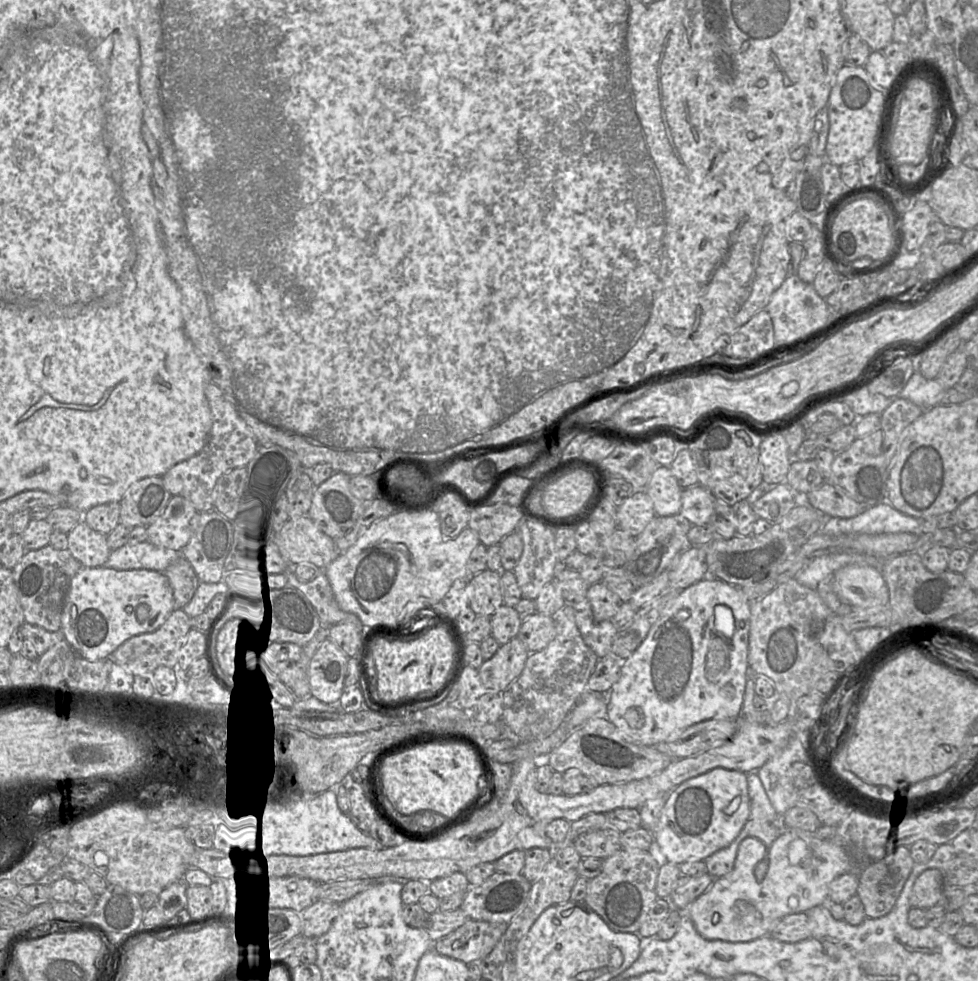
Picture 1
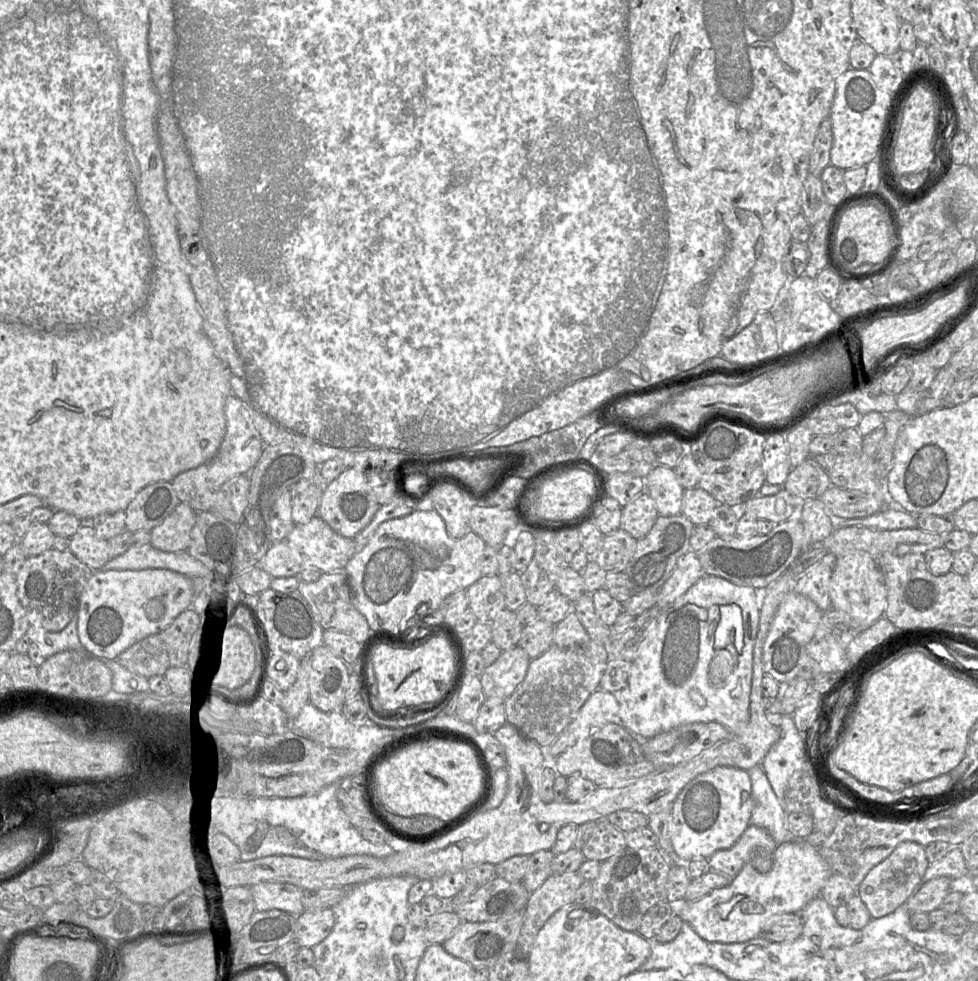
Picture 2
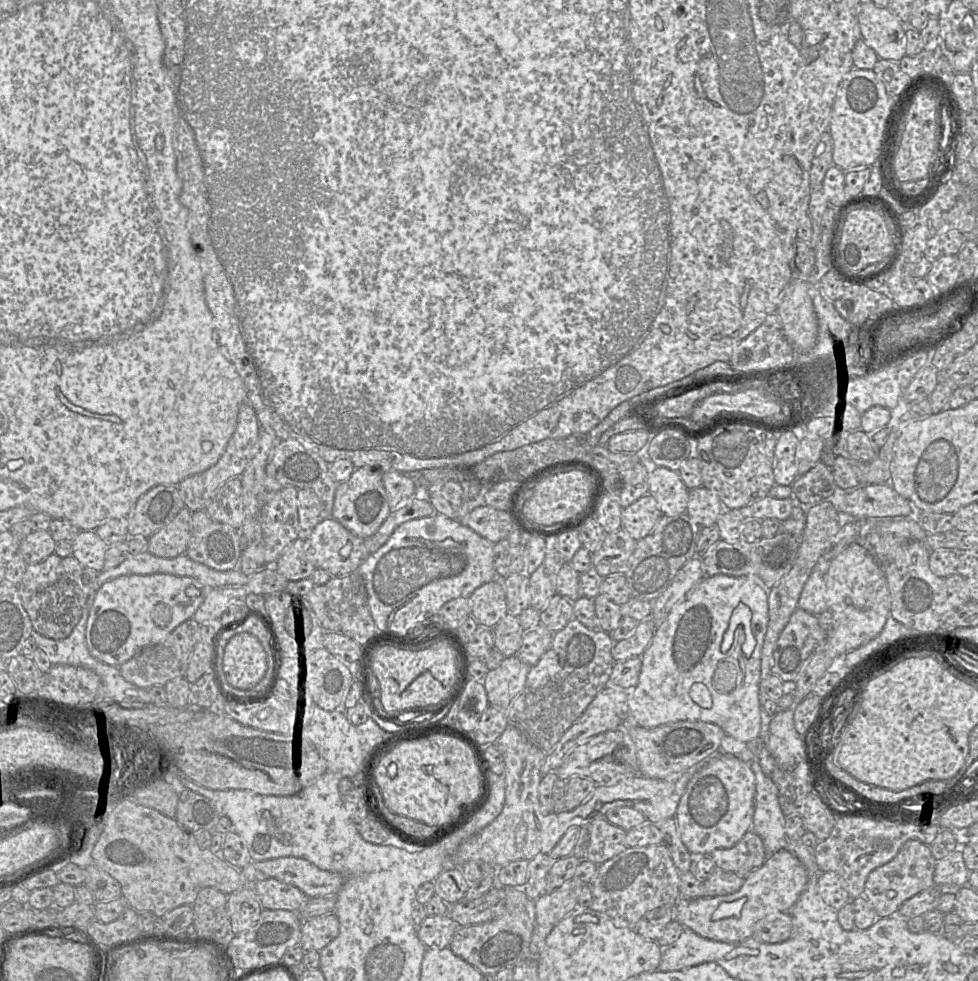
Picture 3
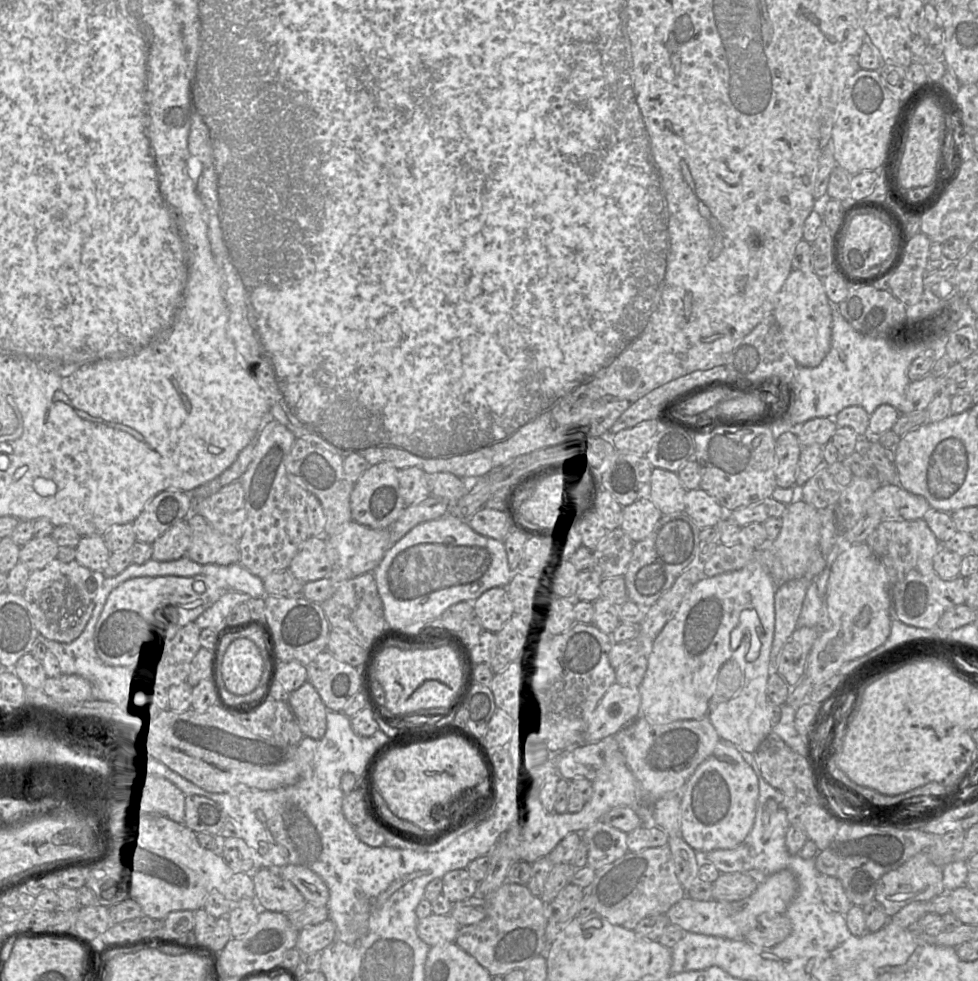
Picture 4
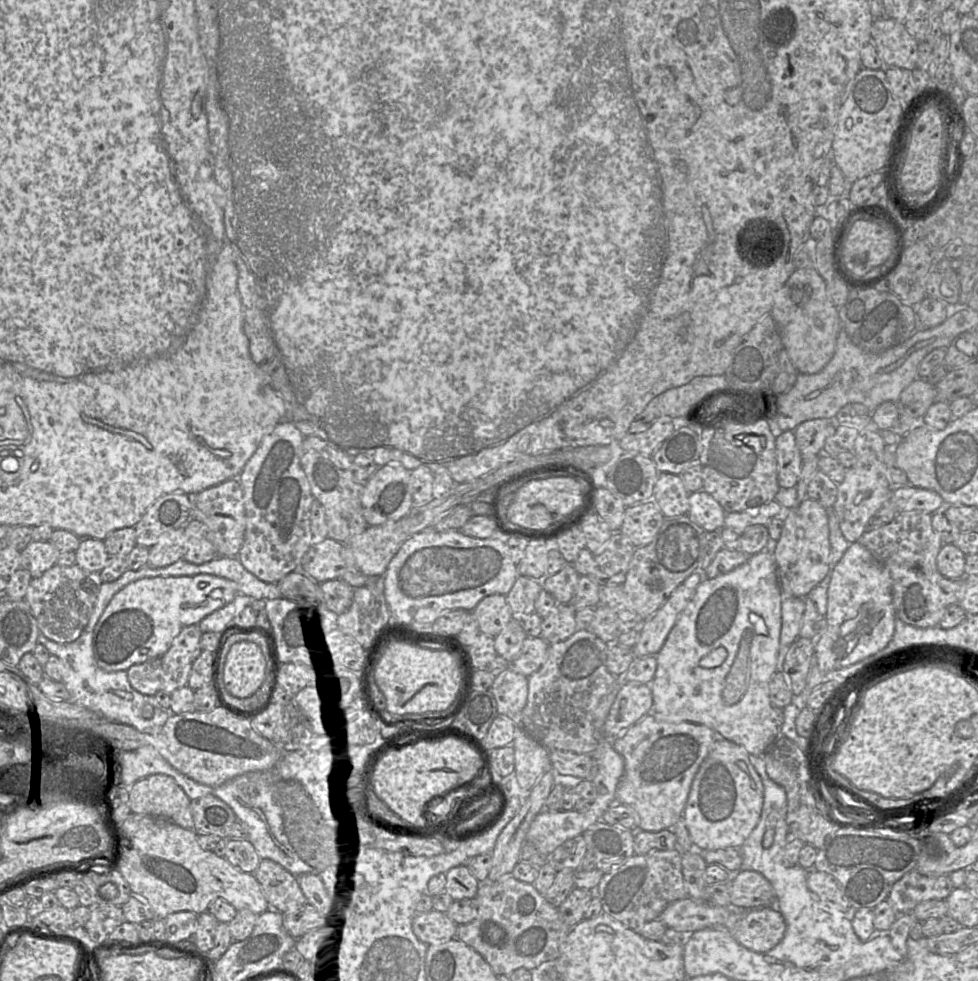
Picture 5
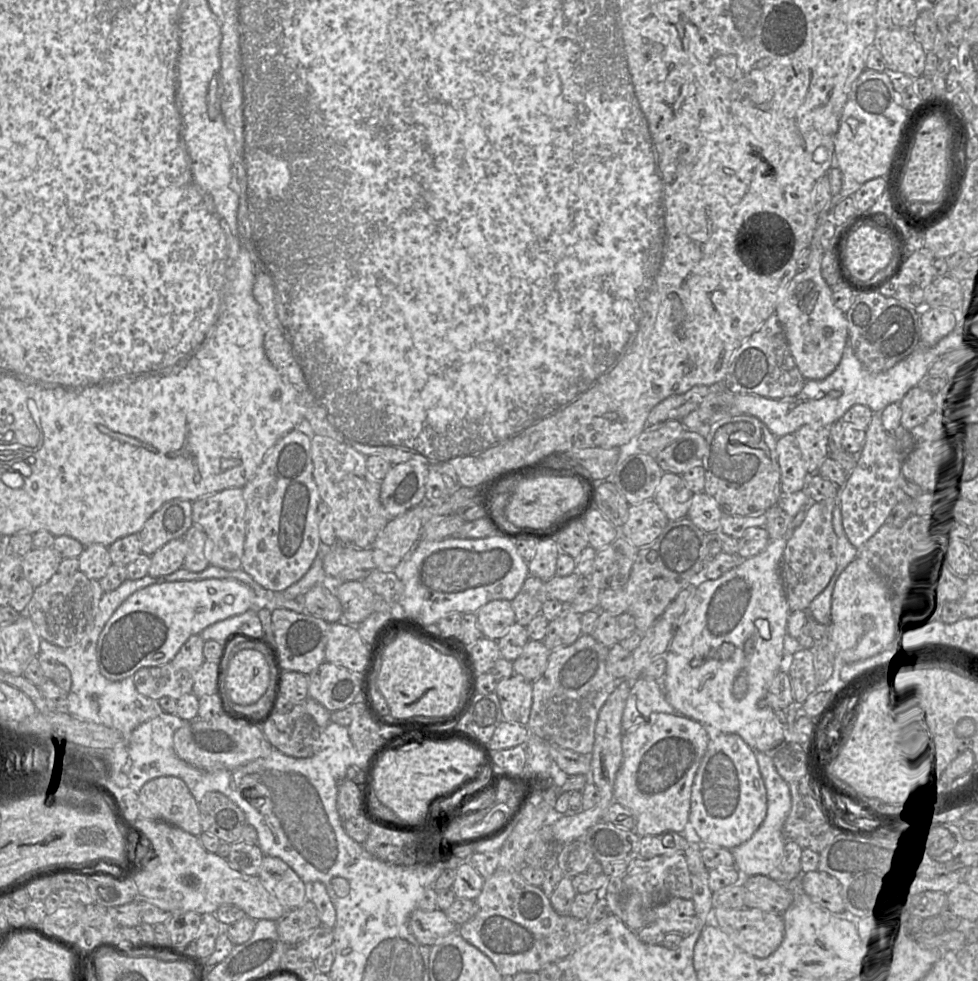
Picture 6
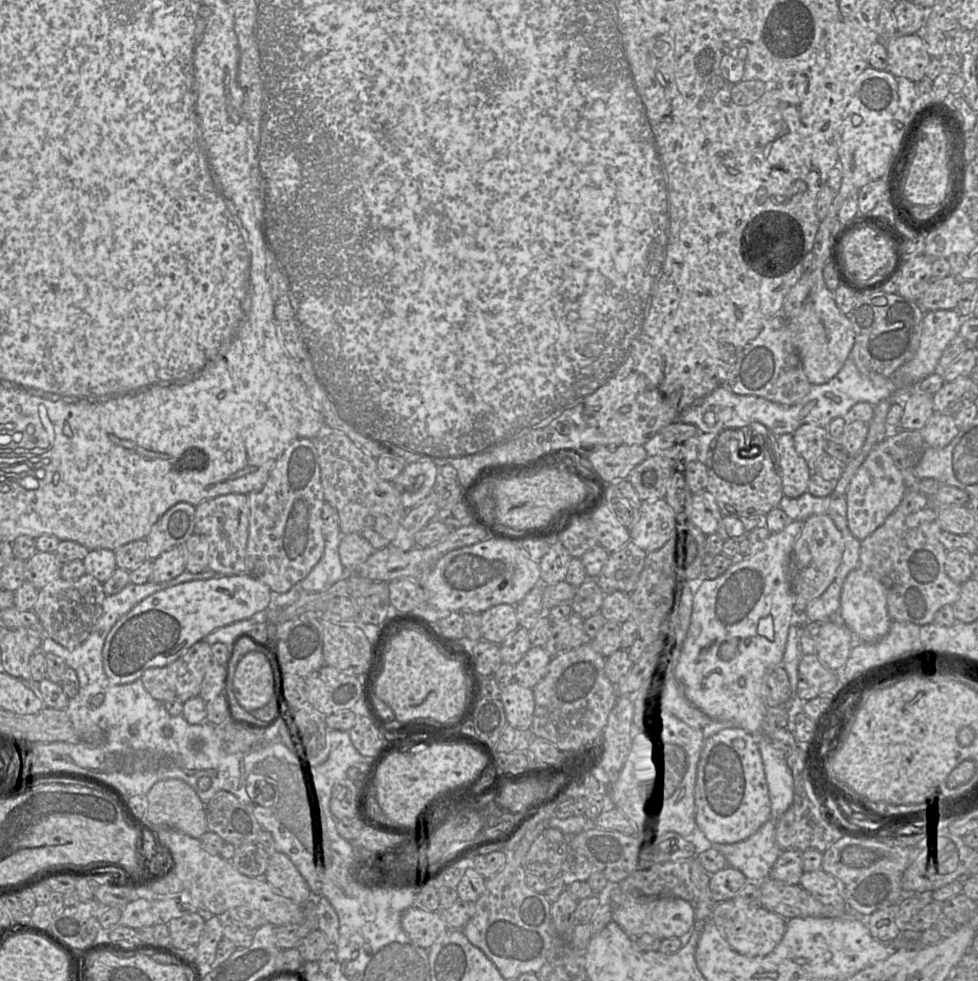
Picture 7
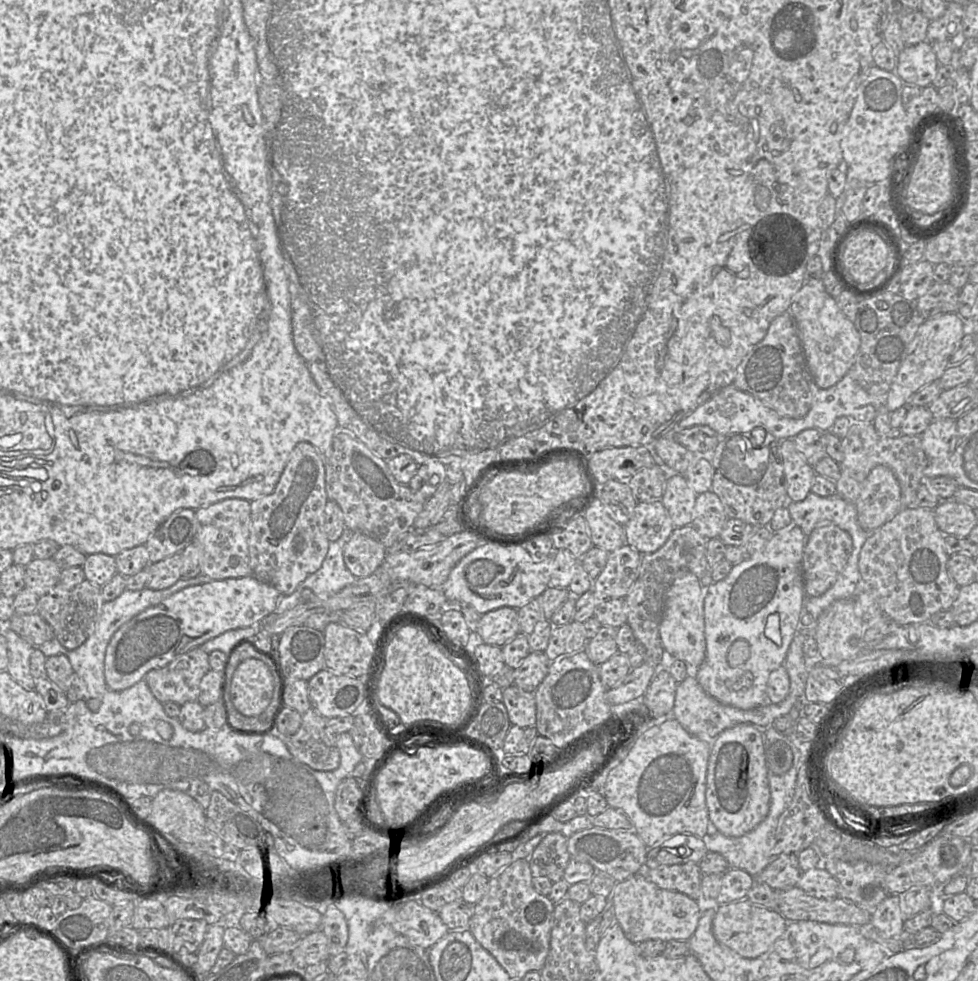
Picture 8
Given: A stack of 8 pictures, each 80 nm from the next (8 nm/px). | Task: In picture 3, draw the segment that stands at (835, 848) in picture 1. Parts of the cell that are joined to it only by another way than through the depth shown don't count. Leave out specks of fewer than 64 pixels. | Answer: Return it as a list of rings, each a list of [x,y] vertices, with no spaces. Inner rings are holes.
[[[782,849],[768,856],[765,863],[744,878],[742,887],[735,893],[678,900],[674,905],[674,919],[698,935],[715,941],[741,942],[753,935],[755,925],[772,913],[789,912],[808,882],[805,866],[790,851]]]

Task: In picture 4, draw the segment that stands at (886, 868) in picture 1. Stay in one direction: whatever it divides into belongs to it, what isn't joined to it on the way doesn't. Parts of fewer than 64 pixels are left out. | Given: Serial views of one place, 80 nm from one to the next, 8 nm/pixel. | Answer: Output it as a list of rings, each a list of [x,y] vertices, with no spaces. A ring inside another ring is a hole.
[[[917,853],[900,867],[884,874],[879,879],[874,900],[884,907],[889,917],[892,917],[909,903],[930,901],[945,892],[942,867],[932,863],[926,853]]]

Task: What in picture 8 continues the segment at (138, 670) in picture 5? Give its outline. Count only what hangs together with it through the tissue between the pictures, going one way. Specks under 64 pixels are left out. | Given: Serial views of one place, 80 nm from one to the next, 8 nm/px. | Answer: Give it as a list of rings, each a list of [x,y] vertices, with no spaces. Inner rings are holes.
[[[199,646],[181,654],[168,665],[149,671],[144,679],[158,701],[175,702],[182,706],[198,700],[201,681],[210,669],[209,654]]]

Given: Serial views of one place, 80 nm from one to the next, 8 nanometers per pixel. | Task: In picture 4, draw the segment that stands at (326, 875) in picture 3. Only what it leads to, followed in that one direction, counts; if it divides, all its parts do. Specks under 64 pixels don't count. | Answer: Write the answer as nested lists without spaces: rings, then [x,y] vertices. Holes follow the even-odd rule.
[[[286,865],[284,867],[281,867],[280,869],[270,869],[270,870],[276,870],[281,878],[291,882],[303,895],[306,902],[309,902],[315,906],[328,905],[329,889],[327,885],[320,876],[318,876],[315,872],[313,872],[309,868],[300,865]]]

